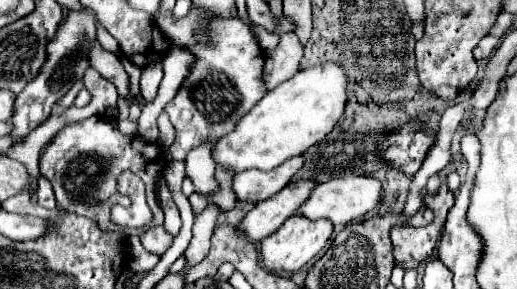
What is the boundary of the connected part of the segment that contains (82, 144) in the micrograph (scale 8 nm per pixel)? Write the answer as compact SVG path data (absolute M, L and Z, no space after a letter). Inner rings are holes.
M90 116L86 120L66 124L56 132L54 140L50 140L48 148L40 156L40 174L50 180L58 206L68 212L80 212L82 216L96 216L96 220L100 220L100 228L110 228L108 208L114 204L124 206L124 196L116 190L116 180L124 170L132 170L142 178L148 192L148 206L154 214L152 224L162 224L164 218L160 218L160 206L156 202L156 182L164 166L164 154L158 150L158 144L146 144L138 136L120 134L116 120L102 116ZM108 156L116 156L116 164L112 164Z

